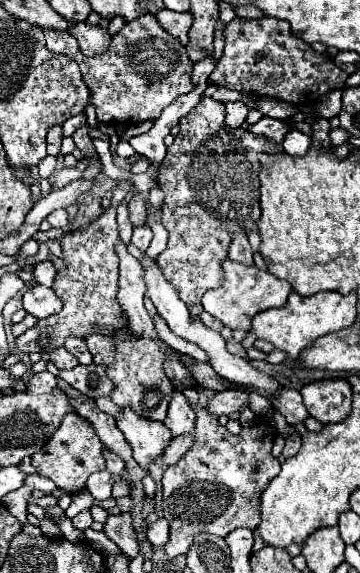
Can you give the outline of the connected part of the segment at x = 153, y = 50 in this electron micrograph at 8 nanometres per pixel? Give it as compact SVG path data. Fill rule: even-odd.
M140 16L132 22L126 22L126 26L112 36L112 42L108 46L108 50L100 56L84 56L76 44L76 38L72 38L68 32L52 32L52 30L44 30L46 34L46 48L54 54L66 54L70 58L76 60L76 64L80 66L82 78L88 86L88 90L92 92L90 102L96 108L96 118L98 122L104 124L136 124L140 120L156 120L162 110L166 106L170 106L180 94L186 94L194 88L190 76L192 76L192 62L186 56L184 46L178 44L178 40L174 40L168 32L164 32L160 28L160 24L156 22L156 18L152 16Z

